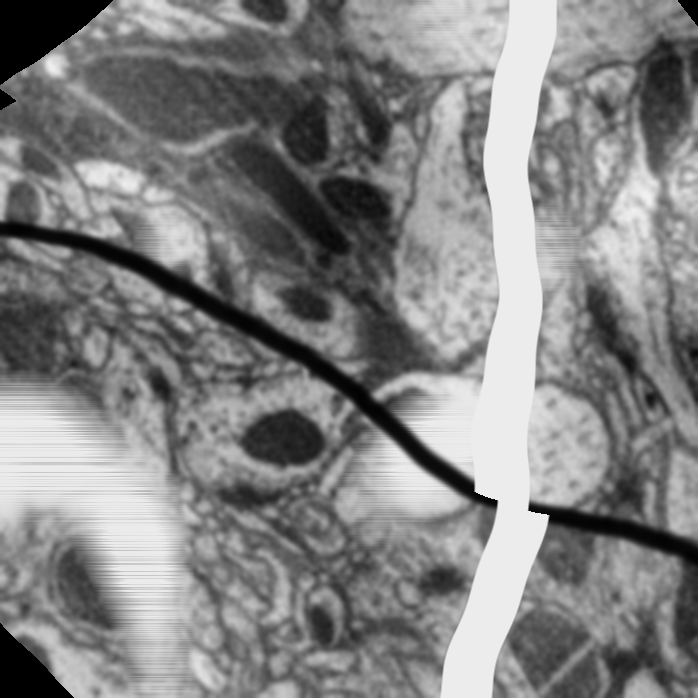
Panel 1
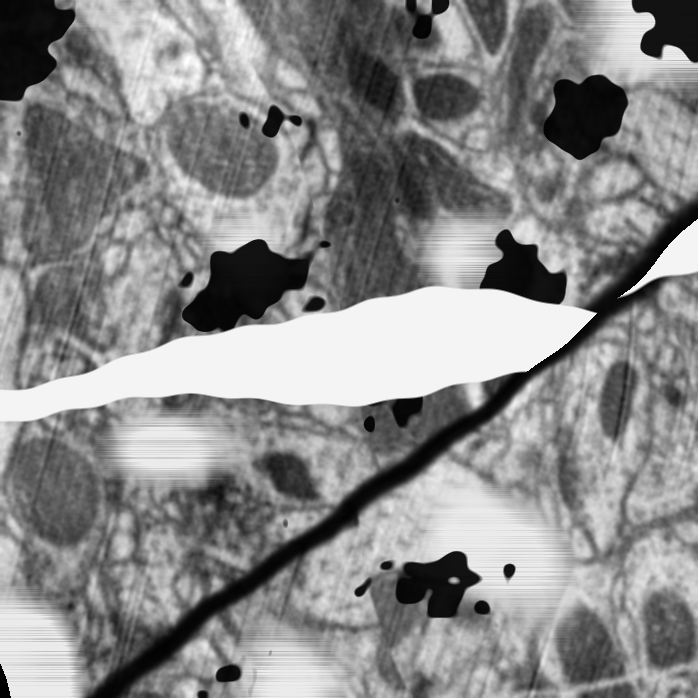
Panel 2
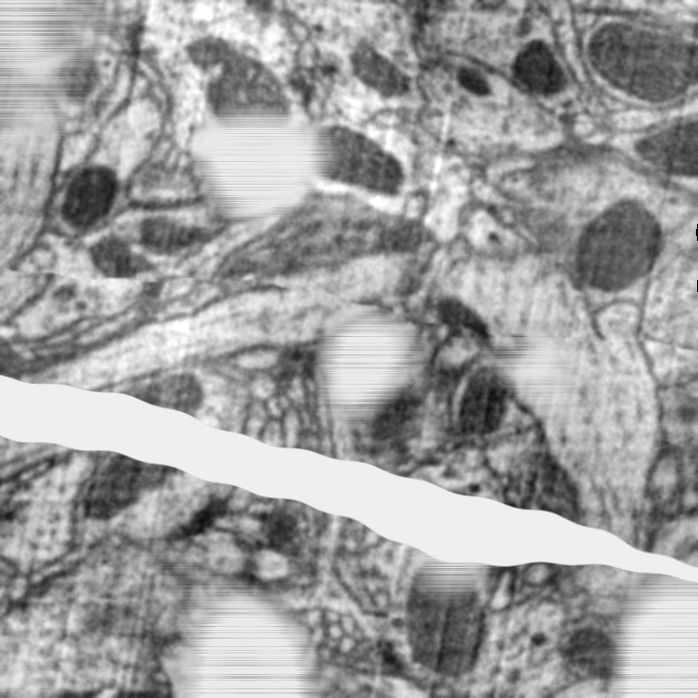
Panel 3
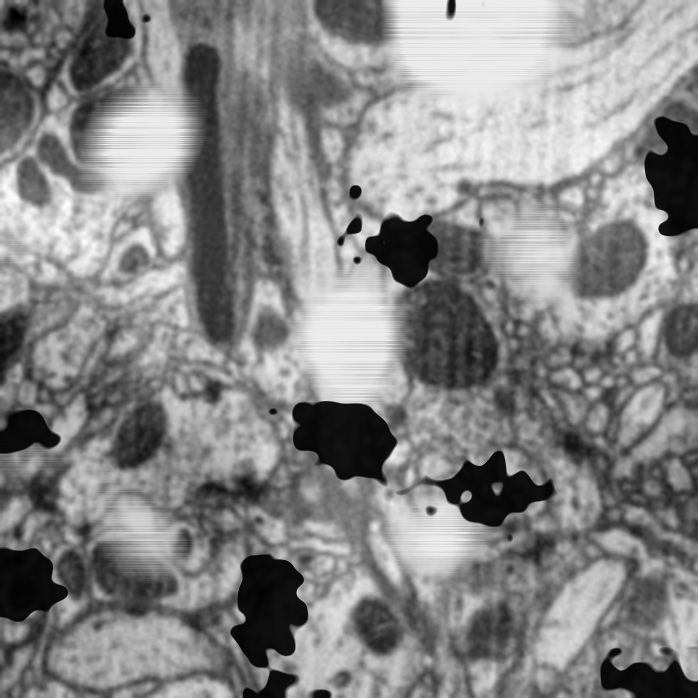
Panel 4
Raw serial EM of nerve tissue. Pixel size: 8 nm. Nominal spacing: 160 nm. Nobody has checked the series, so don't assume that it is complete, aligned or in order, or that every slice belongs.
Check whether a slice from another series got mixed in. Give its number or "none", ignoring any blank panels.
none

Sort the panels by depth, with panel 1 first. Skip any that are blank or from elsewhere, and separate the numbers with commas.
1, 2, 3, 4

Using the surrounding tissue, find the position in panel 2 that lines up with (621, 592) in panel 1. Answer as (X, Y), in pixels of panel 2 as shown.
(419, 694)

